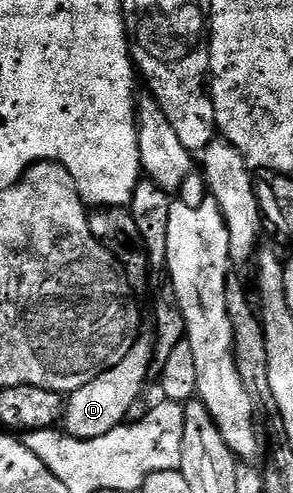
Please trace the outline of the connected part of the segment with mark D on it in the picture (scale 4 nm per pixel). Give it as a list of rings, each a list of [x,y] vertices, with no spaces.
[[[148,332],[141,333],[126,360],[114,364],[114,368],[102,372],[102,376],[90,380],[90,384],[67,395],[62,419],[63,429],[76,438],[93,438],[106,436],[106,432],[118,428],[129,417],[127,414],[135,408],[136,401],[144,390],[144,381],[152,370],[152,354],[155,350],[155,337]]]

